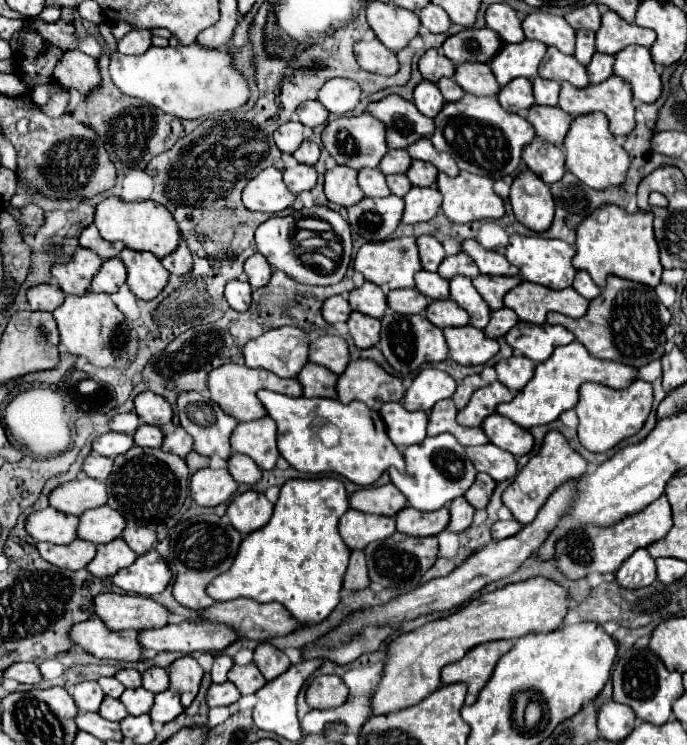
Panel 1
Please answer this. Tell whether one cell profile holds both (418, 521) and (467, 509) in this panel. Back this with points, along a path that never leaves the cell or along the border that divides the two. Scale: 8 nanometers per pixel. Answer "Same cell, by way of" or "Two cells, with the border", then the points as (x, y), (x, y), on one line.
Two cells, with the border (446, 529), (447, 524), (450, 520), (449, 509), (447, 506)

